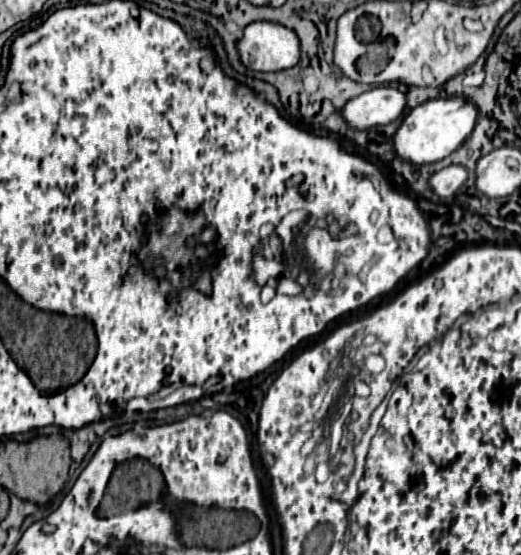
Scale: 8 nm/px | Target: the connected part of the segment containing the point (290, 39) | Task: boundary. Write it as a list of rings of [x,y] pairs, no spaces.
[[[251,22],[237,42],[237,52],[245,68],[279,72],[299,62],[299,38],[275,22]]]

